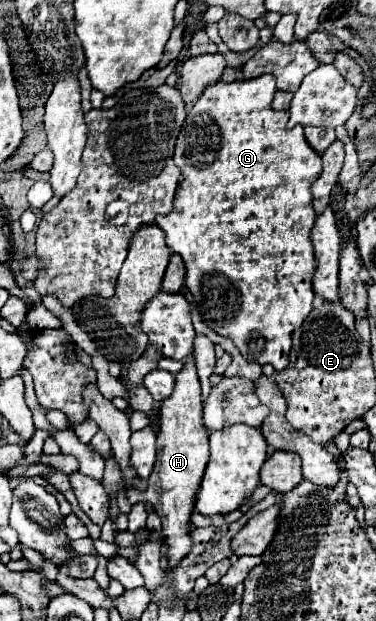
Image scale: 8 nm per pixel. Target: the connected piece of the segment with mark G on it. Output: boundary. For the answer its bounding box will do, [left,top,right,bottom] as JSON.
[157,75,323,371]

